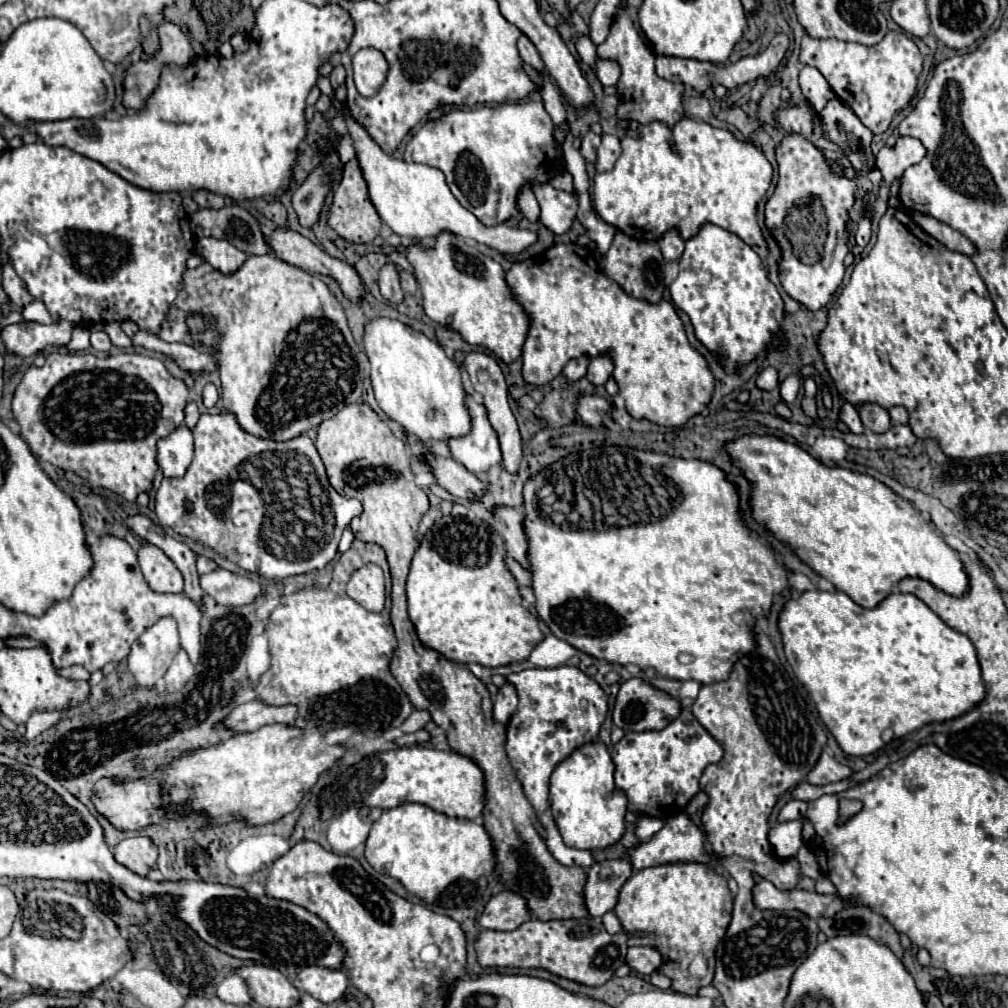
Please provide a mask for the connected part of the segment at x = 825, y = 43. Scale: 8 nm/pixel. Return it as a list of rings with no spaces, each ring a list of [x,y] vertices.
[[[888,32],[884,40],[874,46],[842,42],[838,38],[812,40],[806,34],[802,39],[803,51],[810,55],[799,57],[800,61],[816,67],[826,76],[834,94],[860,118],[868,130],[872,130],[872,134],[882,134],[888,130],[896,112],[902,110],[914,96],[918,76],[922,72],[922,54],[918,46],[902,32]]]

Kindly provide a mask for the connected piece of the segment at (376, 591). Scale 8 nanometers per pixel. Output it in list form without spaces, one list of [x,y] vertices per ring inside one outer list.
[[[366,564],[354,572],[348,582],[348,596],[370,612],[384,608],[384,572],[378,564]]]

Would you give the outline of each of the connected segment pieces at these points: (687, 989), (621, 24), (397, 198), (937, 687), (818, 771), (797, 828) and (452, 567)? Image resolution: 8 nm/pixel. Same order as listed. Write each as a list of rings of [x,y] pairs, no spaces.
[[[670,862],[670,864],[650,866],[650,868],[644,868],[640,872],[632,874],[632,878],[620,890],[618,904],[616,904],[614,912],[628,932],[638,932],[638,930],[652,932],[652,936],[644,938],[644,940],[648,946],[654,946],[662,954],[664,964],[662,964],[660,972],[664,972],[672,980],[674,992],[694,996],[698,992],[698,988],[702,986],[702,980],[692,978],[692,974],[688,970],[690,962],[698,954],[702,954],[708,962],[708,968],[714,968],[714,962],[716,962],[714,952],[716,952],[716,948],[718,948],[718,944],[720,944],[722,936],[726,934],[726,928],[732,920],[732,902],[734,902],[734,898],[728,888],[726,874],[722,874],[702,862]]]
[[[620,10],[616,14],[610,36],[606,38],[604,44],[598,46],[598,56],[616,60],[622,68],[622,76],[618,82],[618,92],[620,92],[620,106],[618,106],[618,116],[626,120],[636,120],[640,124],[652,124],[652,122],[662,122],[666,126],[674,126],[682,116],[682,88],[674,82],[668,82],[664,78],[656,76],[654,70],[654,54],[652,50],[644,44],[640,34],[636,32],[630,16],[626,10]]]
[[[346,108],[336,110],[336,116],[330,118],[330,128],[340,136],[350,136],[356,160],[360,164],[362,176],[368,184],[368,196],[378,210],[382,222],[390,226],[392,232],[396,232],[402,238],[436,238],[442,232],[452,232],[456,236],[472,238],[480,244],[486,244],[488,248],[494,248],[502,254],[518,254],[524,248],[538,242],[538,234],[530,230],[520,228],[508,228],[506,224],[498,226],[484,226],[472,212],[462,208],[458,200],[452,196],[444,174],[428,164],[416,164],[416,162],[404,162],[396,160],[390,154],[386,154],[378,142],[366,132],[362,124],[358,124]]]
[[[802,592],[798,600],[786,602],[780,614],[780,632],[794,674],[814,700],[826,728],[850,756],[868,756],[884,748],[882,732],[886,728],[892,728],[896,738],[904,738],[926,724],[960,718],[986,698],[970,638],[946,626],[912,594],[890,594],[878,608],[868,610],[844,592]]]
[[[828,750],[822,752],[818,764],[814,766],[814,770],[810,772],[808,780],[810,784],[816,784],[816,786],[824,786],[824,784],[832,784],[832,782],[840,782],[840,780],[846,780],[852,776],[852,770],[840,762],[836,762]]]
[[[800,818],[800,820],[792,820],[792,822],[782,822],[780,826],[770,830],[770,844],[778,858],[796,856],[798,848],[804,844],[802,826],[804,826],[804,820]]]
[[[442,516],[428,532],[424,524],[426,520],[422,522],[420,548],[412,558],[412,568],[406,582],[408,614],[422,644],[438,650],[448,660],[460,664],[478,662],[482,666],[496,668],[526,660],[536,648],[536,644],[544,638],[544,632],[540,628],[540,620],[528,608],[522,606],[518,582],[504,562],[506,546],[502,534],[494,528],[490,520],[478,516]]]

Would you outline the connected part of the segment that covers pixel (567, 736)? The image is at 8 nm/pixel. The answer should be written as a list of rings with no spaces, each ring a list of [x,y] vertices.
[[[558,666],[558,668],[530,668],[518,674],[510,674],[508,682],[518,688],[518,710],[508,722],[508,740],[506,740],[506,754],[510,764],[518,772],[518,778],[524,786],[524,794],[532,802],[538,812],[538,820],[548,832],[548,850],[552,856],[562,862],[564,866],[592,866],[592,852],[570,848],[564,844],[556,822],[552,818],[548,790],[550,790],[550,776],[554,768],[576,750],[576,746],[590,744],[598,738],[600,726],[608,716],[608,696],[606,692],[586,676],[582,670],[574,666]]]

